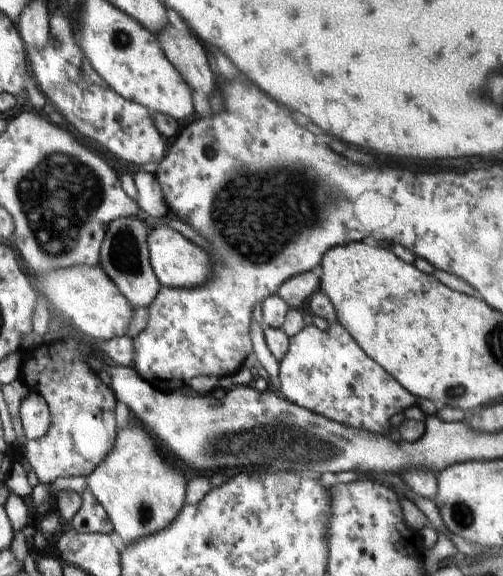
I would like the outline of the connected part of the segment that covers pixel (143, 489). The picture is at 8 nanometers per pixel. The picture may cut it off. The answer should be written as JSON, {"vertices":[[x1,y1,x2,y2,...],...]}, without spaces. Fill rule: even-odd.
{"vertices":[[135,420,118,430,111,452,86,478,87,488,80,494,82,506,73,518,72,526,79,533,113,536,119,548,166,530,186,504,186,479,183,474,169,465,165,454]]}

